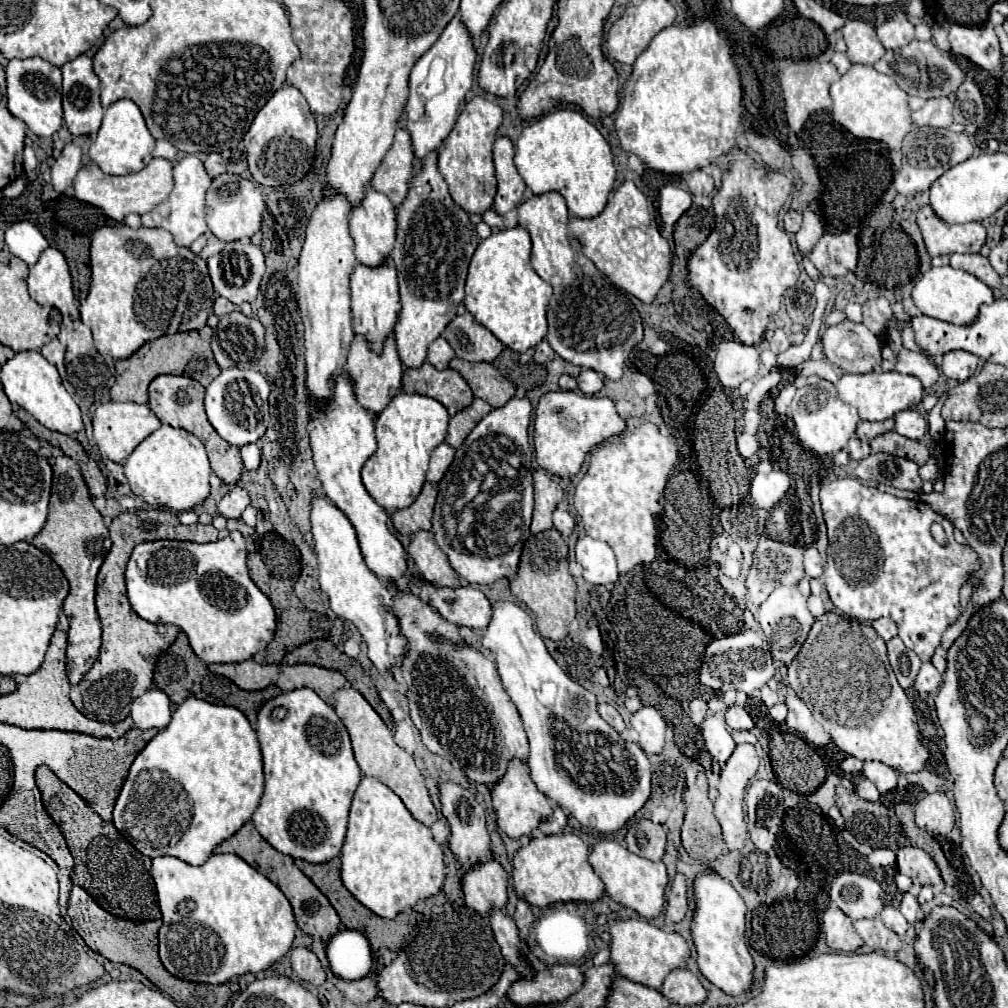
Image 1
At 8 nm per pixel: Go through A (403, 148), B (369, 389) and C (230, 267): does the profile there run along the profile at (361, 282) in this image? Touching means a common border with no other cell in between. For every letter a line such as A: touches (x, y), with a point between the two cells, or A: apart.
A: apart
B: touches (371, 342)
C: apart

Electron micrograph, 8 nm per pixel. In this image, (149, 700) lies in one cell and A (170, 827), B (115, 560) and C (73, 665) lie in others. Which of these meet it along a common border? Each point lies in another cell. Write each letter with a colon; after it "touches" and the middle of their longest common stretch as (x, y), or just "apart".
A: touches (169, 720)
B: touches (136, 697)
C: apart

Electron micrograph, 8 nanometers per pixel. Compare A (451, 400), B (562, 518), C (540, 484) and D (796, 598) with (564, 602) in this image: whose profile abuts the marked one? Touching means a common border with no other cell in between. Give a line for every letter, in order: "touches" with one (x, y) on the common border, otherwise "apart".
A: apart
B: touches (559, 532)
C: touches (541, 531)
D: apart

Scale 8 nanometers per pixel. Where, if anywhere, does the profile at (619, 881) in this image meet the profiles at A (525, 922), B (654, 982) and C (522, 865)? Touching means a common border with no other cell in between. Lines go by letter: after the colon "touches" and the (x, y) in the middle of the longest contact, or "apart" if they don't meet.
A: apart
B: touches (643, 918)
C: touches (594, 871)

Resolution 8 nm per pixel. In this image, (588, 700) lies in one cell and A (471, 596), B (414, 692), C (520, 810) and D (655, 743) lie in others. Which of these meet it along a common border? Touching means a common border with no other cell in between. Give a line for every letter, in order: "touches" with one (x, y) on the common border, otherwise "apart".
A: touches (490, 617)
B: touches (516, 710)
C: touches (536, 785)
D: touches (642, 749)

